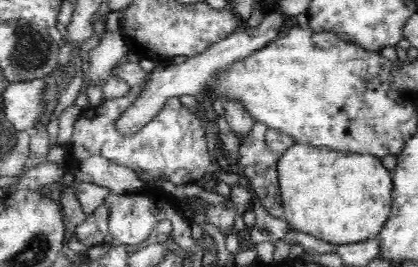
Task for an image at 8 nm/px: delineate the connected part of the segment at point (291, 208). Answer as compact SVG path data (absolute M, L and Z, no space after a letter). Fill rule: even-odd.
M295 143L279 157L279 187L285 205L285 219L293 231L303 231L331 245L361 243L379 237L393 209L393 173L377 155L359 155L331 147L311 147Z

